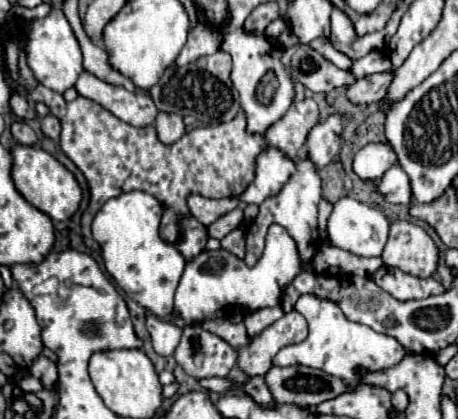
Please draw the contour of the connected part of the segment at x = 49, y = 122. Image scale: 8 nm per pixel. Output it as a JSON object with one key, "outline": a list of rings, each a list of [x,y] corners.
{"outline":[[[48,115],[42,119],[42,133],[54,141],[60,139],[60,121],[54,115]]]}

